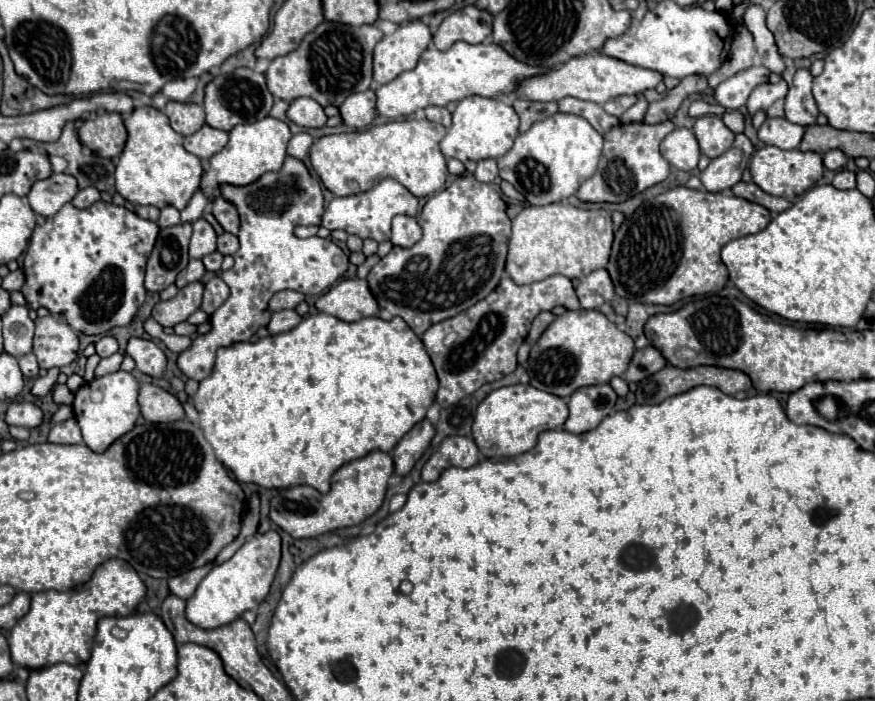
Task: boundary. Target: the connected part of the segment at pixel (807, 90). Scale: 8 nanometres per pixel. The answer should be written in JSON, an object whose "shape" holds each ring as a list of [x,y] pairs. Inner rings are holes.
{"shape":[[[799,69],[785,97],[785,119],[797,125],[803,125],[803,127],[813,125],[819,115],[817,105],[811,95],[811,81],[813,77],[809,75],[809,71]]]}

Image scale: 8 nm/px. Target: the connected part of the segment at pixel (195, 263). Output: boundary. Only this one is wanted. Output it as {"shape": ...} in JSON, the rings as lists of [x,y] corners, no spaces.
{"shape":[[[191,259],[189,265],[187,265],[179,275],[177,275],[175,285],[177,285],[177,289],[183,289],[183,287],[189,285],[189,283],[201,281],[203,275],[205,275],[205,267],[203,267],[203,263],[201,263],[199,259]]]}

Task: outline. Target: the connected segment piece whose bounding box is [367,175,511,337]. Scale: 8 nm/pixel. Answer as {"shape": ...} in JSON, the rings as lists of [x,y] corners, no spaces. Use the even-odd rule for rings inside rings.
{"shape":[[[463,175],[431,197],[423,205],[423,211],[417,221],[423,229],[421,241],[411,249],[393,247],[393,251],[371,269],[367,281],[381,307],[379,317],[385,321],[401,317],[421,337],[431,325],[451,319],[461,311],[473,307],[497,287],[505,271],[511,219],[507,215],[507,201],[501,197],[499,191],[495,191],[487,183],[479,183],[473,175]]]}

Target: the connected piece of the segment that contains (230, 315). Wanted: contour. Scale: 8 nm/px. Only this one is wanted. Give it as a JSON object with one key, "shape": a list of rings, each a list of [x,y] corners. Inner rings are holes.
{"shape":[[[287,157],[279,171],[265,173],[257,181],[253,181],[249,185],[243,185],[243,187],[223,183],[223,185],[219,185],[219,191],[221,191],[221,197],[225,201],[233,203],[237,213],[239,213],[241,227],[239,227],[237,237],[239,237],[241,247],[235,253],[235,265],[229,271],[221,273],[221,279],[231,289],[229,299],[211,315],[211,329],[209,329],[209,333],[197,335],[193,339],[191,347],[185,349],[183,353],[179,353],[179,357],[177,357],[177,367],[181,369],[181,373],[185,373],[187,377],[191,377],[195,381],[203,381],[205,377],[211,375],[219,347],[231,345],[233,341],[249,341],[251,335],[255,335],[259,327],[267,327],[267,323],[271,319],[269,299],[273,297],[273,293],[283,291],[283,289],[293,289],[293,291],[301,291],[303,295],[321,295],[339,277],[343,277],[343,273],[349,267],[347,255],[331,239],[321,239],[321,237],[299,239],[295,235],[295,227],[297,225],[319,223],[321,221],[321,213],[323,213],[323,191],[321,191],[321,185],[319,185],[317,179],[311,177],[311,173],[303,165],[303,161],[299,161],[295,157]]]}

